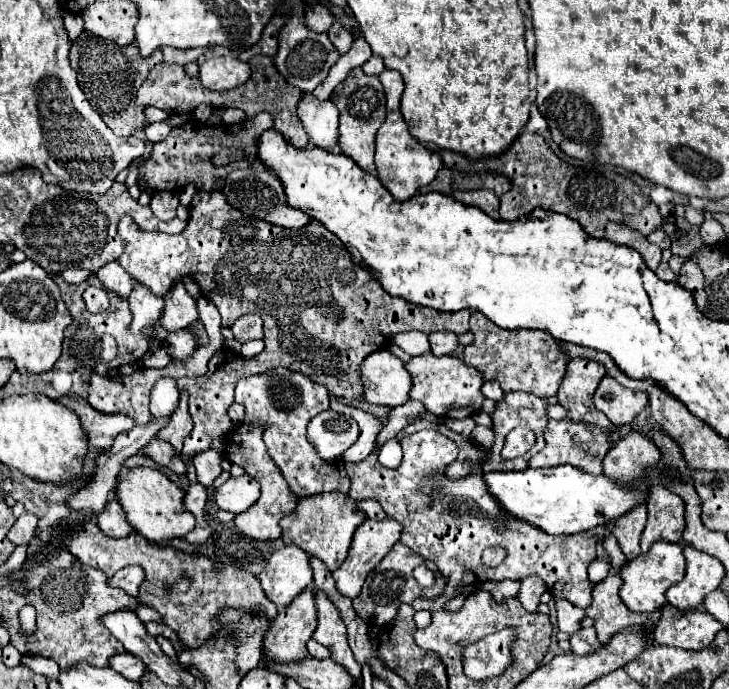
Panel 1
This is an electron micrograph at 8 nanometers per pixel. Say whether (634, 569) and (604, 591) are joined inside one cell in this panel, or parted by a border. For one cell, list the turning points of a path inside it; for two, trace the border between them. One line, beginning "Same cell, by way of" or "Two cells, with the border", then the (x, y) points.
Two cells, with the border (617, 572), (622, 578), (619, 594), (625, 606), (633, 612), (651, 615)

